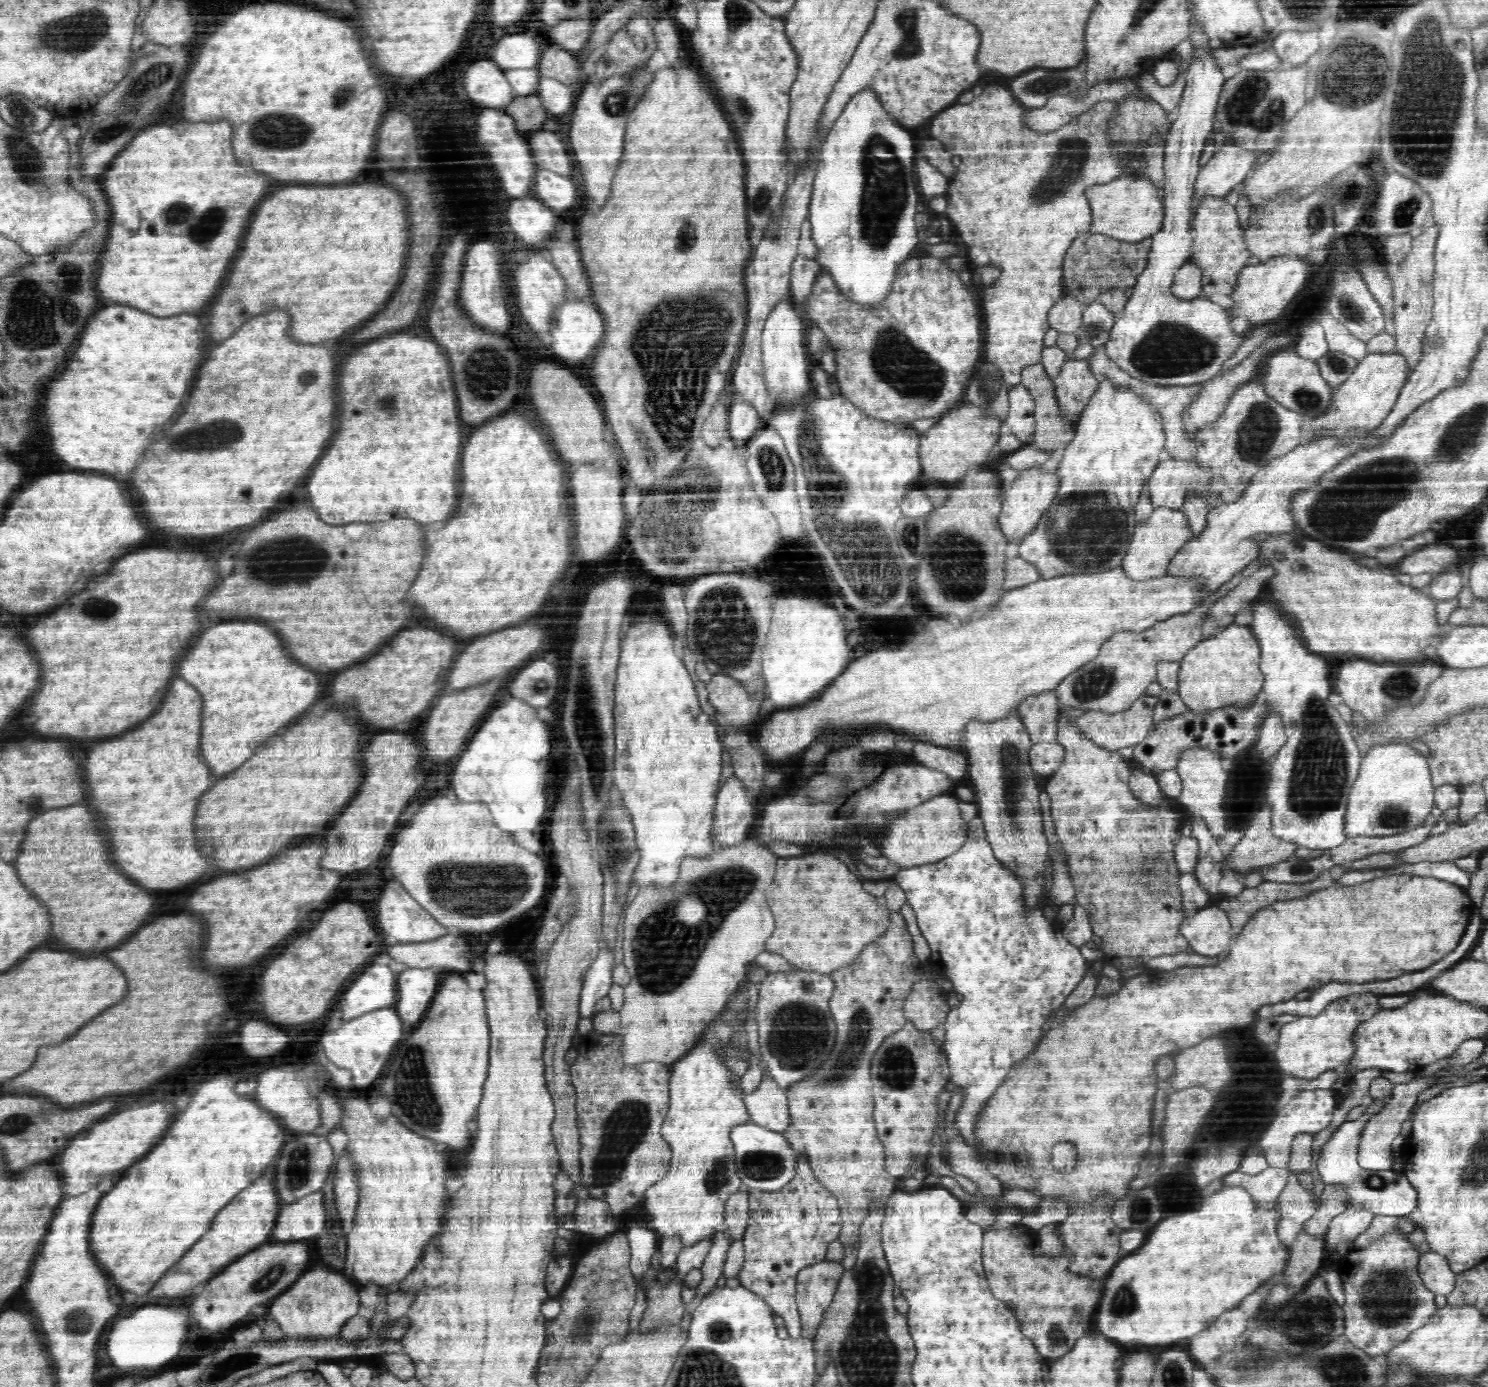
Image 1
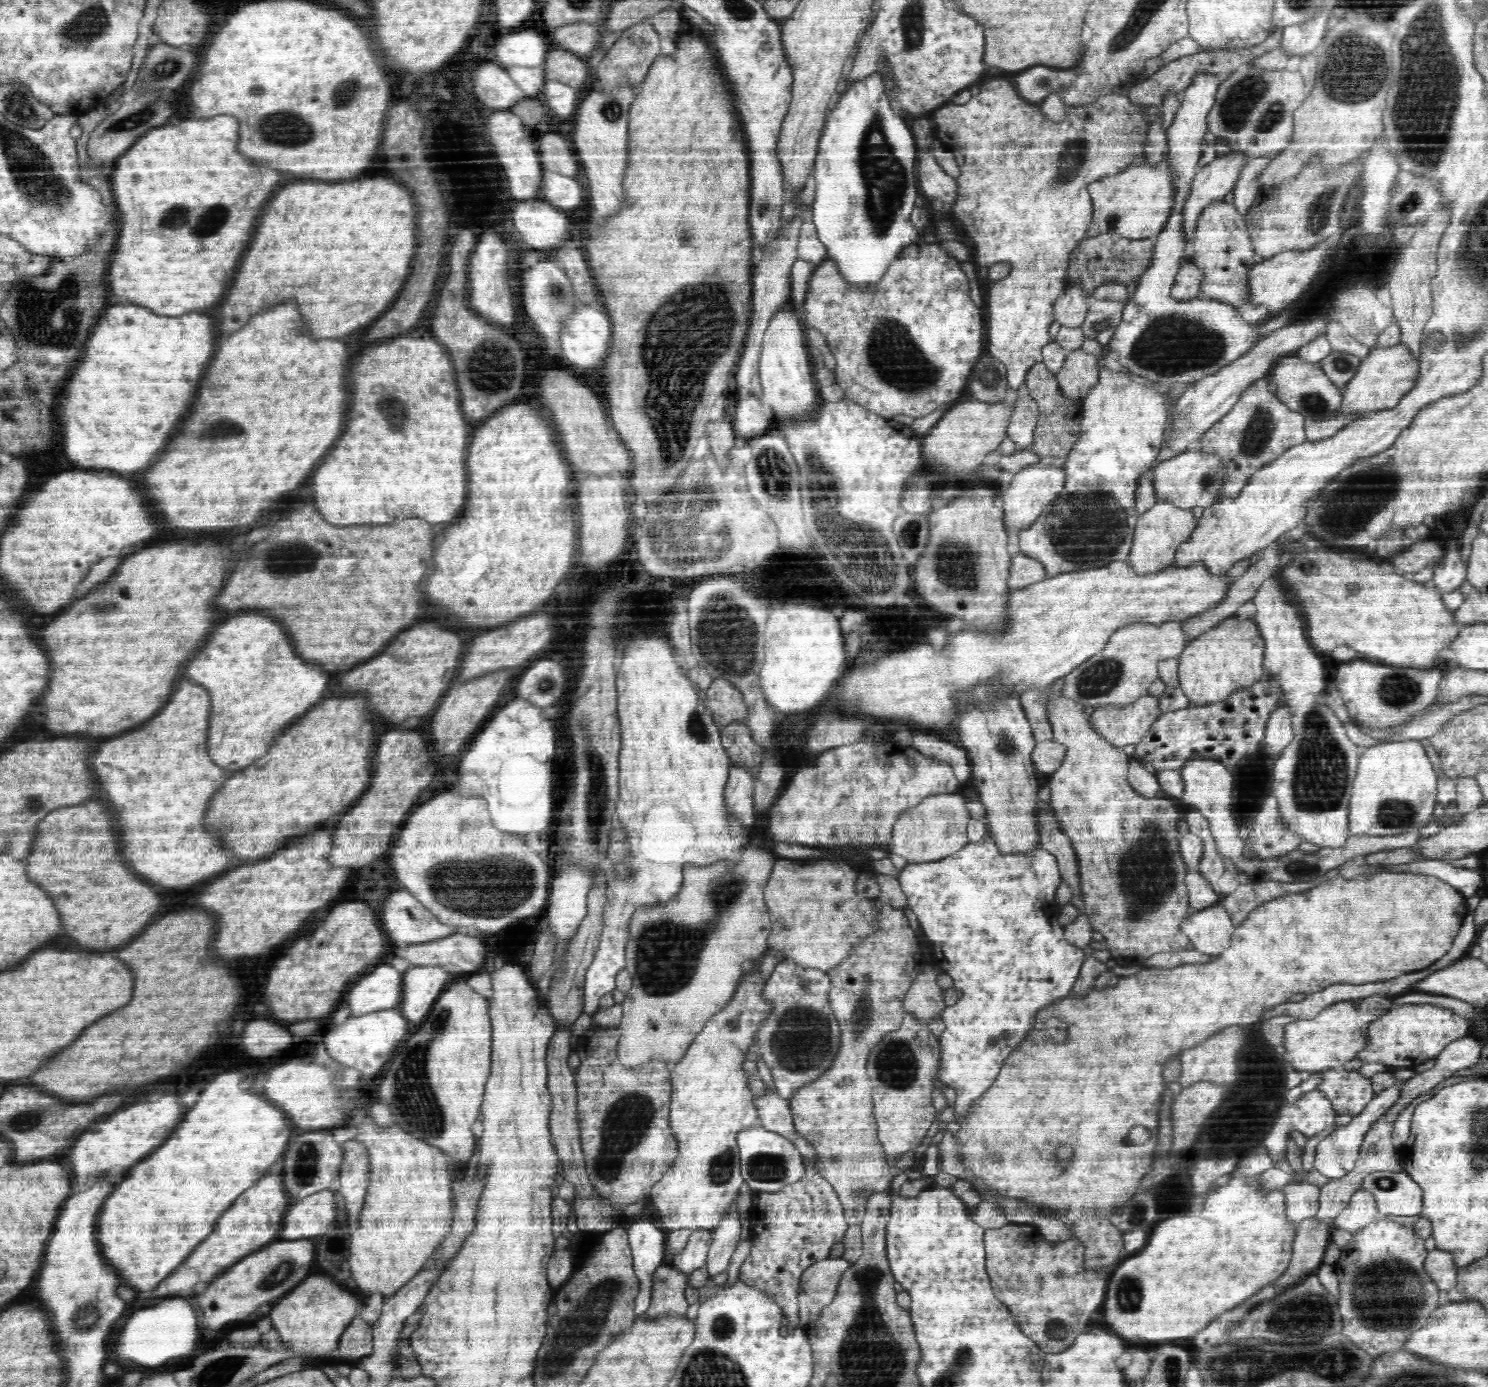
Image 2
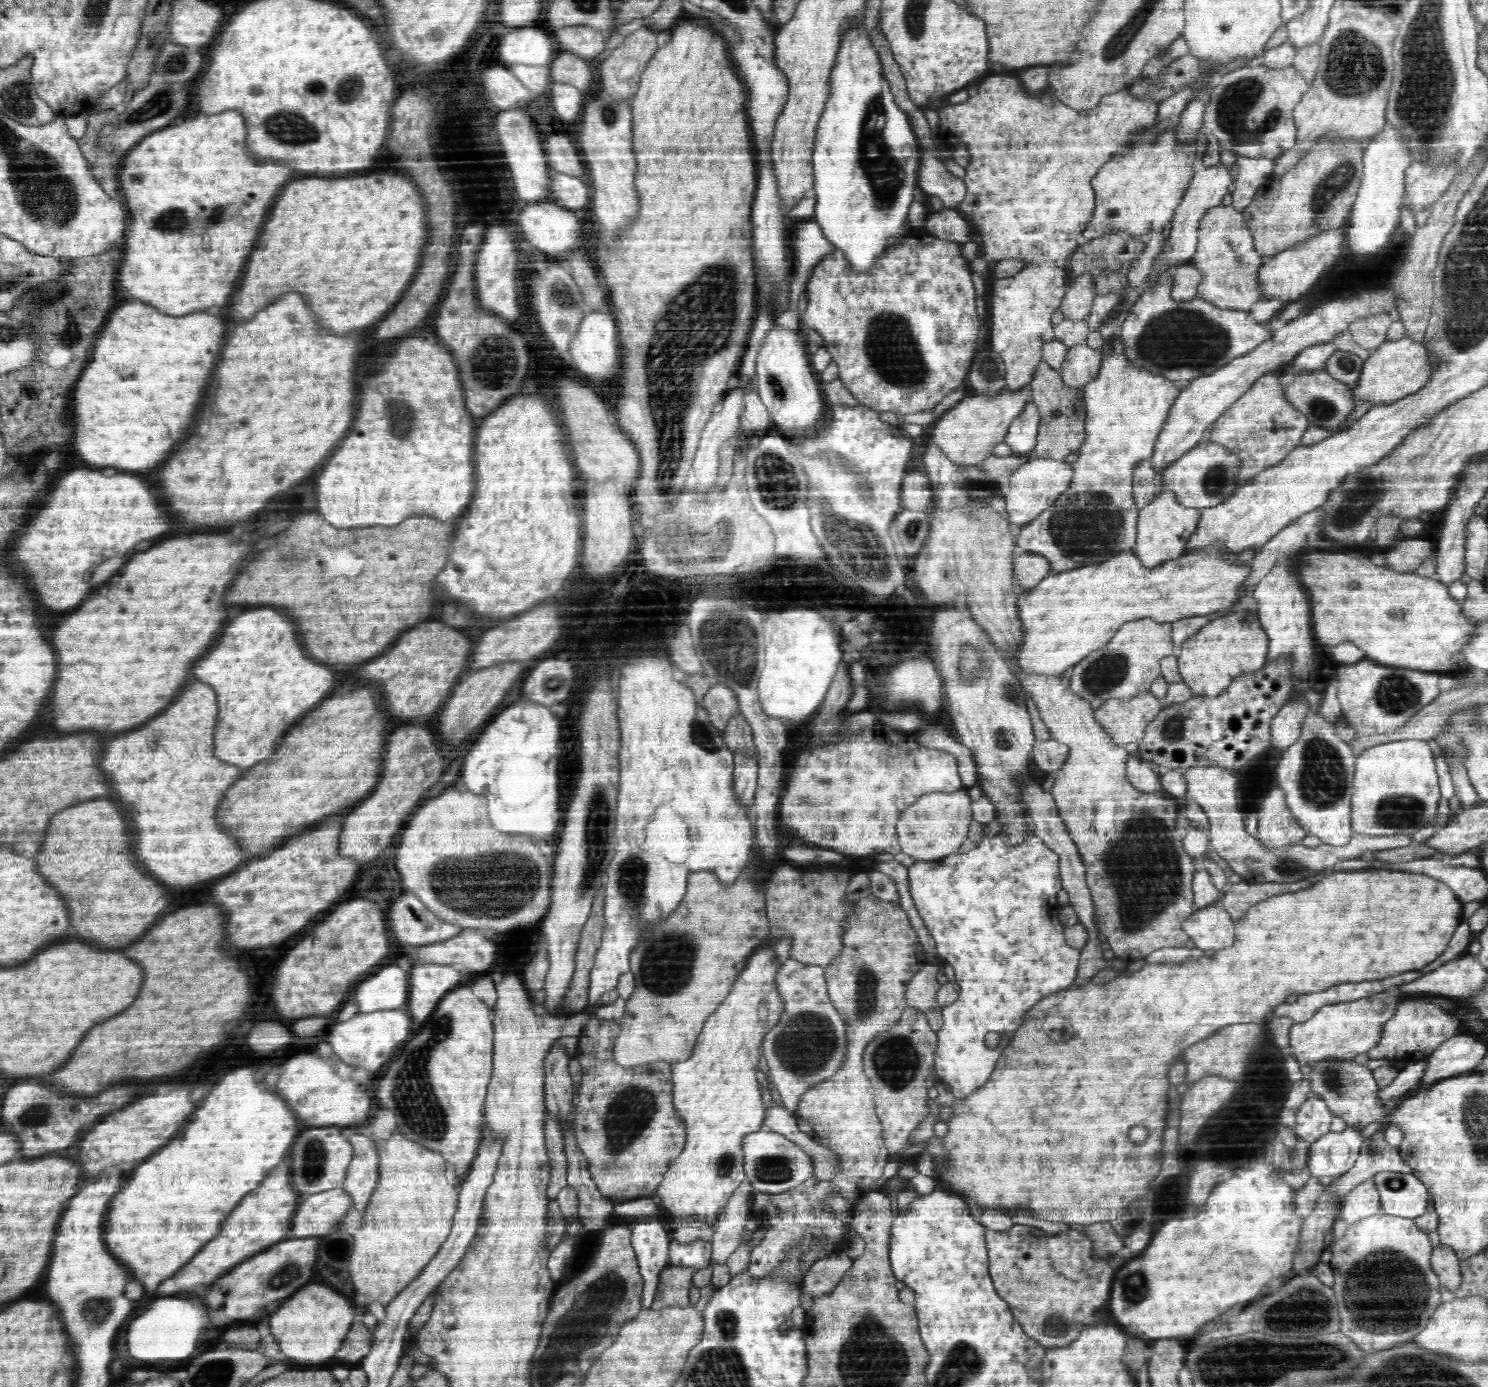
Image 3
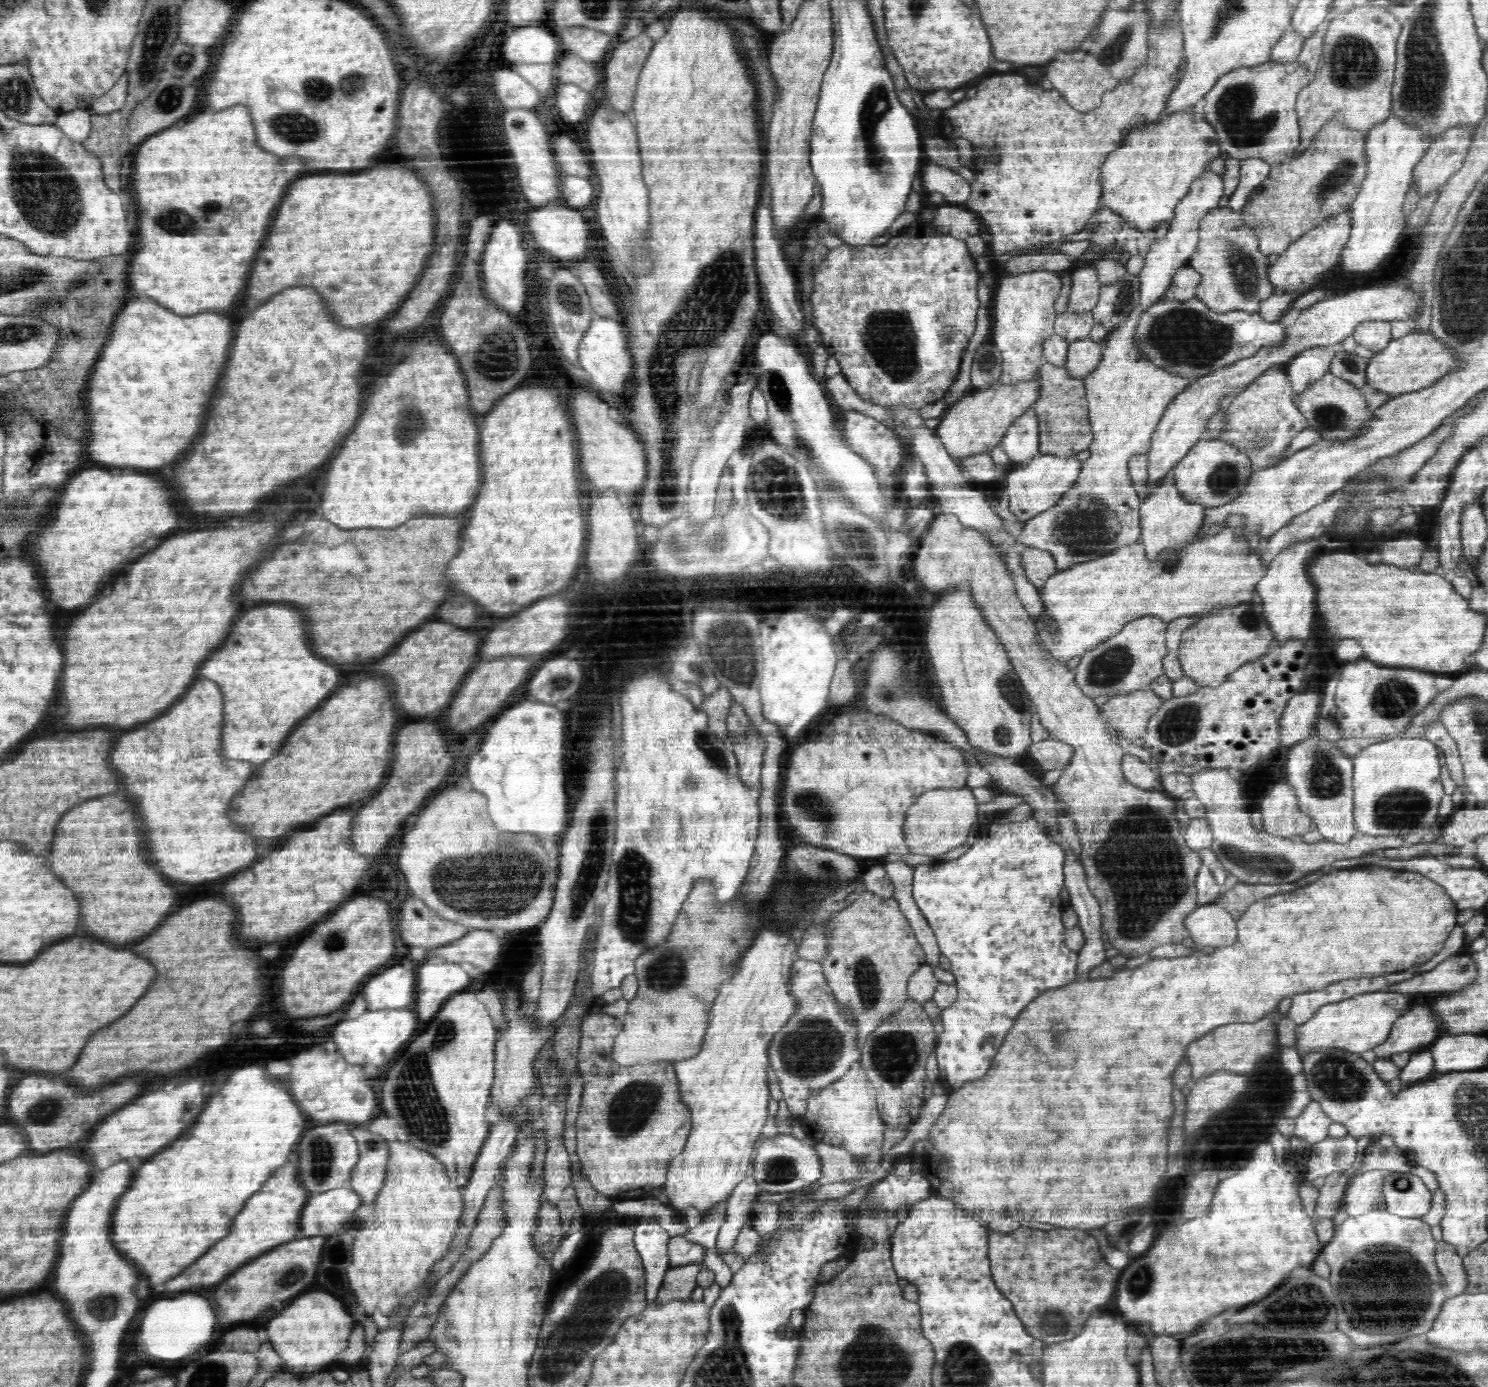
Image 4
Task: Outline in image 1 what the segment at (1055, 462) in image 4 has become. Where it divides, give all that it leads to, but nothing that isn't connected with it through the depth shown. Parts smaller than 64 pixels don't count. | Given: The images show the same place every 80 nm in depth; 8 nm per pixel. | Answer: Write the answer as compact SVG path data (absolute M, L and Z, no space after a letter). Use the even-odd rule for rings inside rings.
M1032 467L1020 471L1020 476L1002 491L1000 529L1008 539L1016 539L1031 532L1040 521L1041 516L1048 510L1056 495L1059 494L1061 478L1057 471L1041 472L1040 467Z

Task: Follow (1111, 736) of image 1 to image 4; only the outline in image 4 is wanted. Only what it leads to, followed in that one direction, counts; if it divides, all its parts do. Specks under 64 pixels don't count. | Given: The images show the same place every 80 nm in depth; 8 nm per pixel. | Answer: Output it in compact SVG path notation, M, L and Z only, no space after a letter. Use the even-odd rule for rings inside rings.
M1142 688L1134 692L1119 694L1110 697L1100 706L1103 717L1109 718L1109 724L1118 732L1121 732L1128 740L1135 740L1147 732L1147 724L1150 718L1158 712L1165 698L1156 694L1151 688Z

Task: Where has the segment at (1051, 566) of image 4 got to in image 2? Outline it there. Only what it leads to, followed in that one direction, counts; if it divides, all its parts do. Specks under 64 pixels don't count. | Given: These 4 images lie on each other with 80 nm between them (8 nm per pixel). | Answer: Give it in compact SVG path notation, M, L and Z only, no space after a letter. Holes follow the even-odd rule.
M1024 553L1013 557L1009 573L1009 587L1013 590L1031 587L1047 577L1045 564Z

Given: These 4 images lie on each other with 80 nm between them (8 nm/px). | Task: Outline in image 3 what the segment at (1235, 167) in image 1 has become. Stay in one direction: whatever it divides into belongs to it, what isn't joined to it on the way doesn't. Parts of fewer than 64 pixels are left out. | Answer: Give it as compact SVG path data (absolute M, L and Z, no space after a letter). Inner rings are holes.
M1198 164L1195 178L1192 179L1188 190L1184 193L1180 204L1176 207L1175 215L1167 227L1161 252L1154 258L1150 273L1140 287L1141 295L1153 293L1158 287L1162 286L1164 279L1170 278L1174 268L1192 258L1198 246L1198 229L1200 228L1201 218L1207 210L1222 205L1222 198L1233 187L1232 182L1231 175L1223 164L1215 167L1204 167Z

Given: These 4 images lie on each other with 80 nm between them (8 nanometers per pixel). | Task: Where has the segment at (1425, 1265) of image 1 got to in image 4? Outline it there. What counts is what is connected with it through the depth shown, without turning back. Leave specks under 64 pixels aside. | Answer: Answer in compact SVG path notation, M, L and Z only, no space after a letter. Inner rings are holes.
M1444 1239L1437 1242L1436 1262L1443 1276L1443 1283L1451 1294L1466 1293L1469 1276L1463 1263L1463 1257L1456 1252L1452 1244Z

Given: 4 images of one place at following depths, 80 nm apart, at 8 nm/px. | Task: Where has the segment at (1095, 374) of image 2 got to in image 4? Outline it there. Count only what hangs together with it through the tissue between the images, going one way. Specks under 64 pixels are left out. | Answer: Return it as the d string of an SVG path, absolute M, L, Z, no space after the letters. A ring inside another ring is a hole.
M1090 333L1084 338L1071 341L1065 367L1072 376L1084 379L1088 372L1092 372L1102 358L1105 349L1105 339L1092 340Z

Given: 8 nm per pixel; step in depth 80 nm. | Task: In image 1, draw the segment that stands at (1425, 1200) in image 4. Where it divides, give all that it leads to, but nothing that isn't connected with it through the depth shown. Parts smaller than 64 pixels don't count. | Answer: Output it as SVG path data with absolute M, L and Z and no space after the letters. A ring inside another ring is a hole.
M1393 1094L1385 1098L1369 1099L1366 1101L1367 1108L1358 1116L1356 1120L1344 1121L1333 1133L1329 1140L1326 1140L1320 1148L1318 1160L1316 1160L1317 1170L1323 1178L1325 1184L1347 1184L1349 1194L1349 1206L1365 1204L1374 1213L1389 1217L1407 1217L1417 1208L1419 1203L1419 1192L1408 1177L1401 1171L1364 1171L1357 1163L1357 1153L1359 1152L1359 1142L1362 1138L1363 1130L1367 1124L1380 1114L1393 1099Z

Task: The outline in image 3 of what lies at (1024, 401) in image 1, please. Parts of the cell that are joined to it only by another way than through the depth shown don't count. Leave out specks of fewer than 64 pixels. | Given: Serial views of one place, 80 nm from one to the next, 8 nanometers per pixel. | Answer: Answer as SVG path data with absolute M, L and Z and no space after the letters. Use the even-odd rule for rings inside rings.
M1030 403L1025 412L1010 426L1004 444L1007 445L1013 458L1030 460L1033 457L1040 430L1039 421L1039 411L1033 403Z

